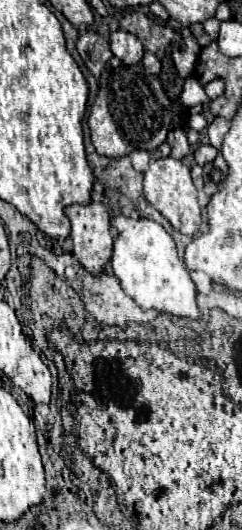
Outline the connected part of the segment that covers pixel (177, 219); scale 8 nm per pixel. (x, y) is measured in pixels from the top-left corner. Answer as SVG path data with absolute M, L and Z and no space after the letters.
M158 158L150 164L150 170L144 174L144 196L146 200L166 218L170 224L186 236L196 236L200 232L202 216L196 196L196 186L190 178L190 168L176 158Z

